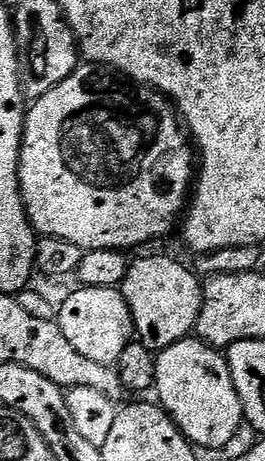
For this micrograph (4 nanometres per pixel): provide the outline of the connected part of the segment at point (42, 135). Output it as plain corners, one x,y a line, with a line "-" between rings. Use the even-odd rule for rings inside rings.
78,63
77,69
67,78
63,78
59,86
47,90
47,94
32,101
31,107
26,111
25,133
21,135
21,169
17,171
21,179
21,200
25,203
25,213
29,215
29,223
33,225
33,231
38,237
63,238
91,252
108,248
130,250
129,248
137,248
140,244
149,244
152,240
167,235
173,227
173,231
178,227
191,196
191,185
195,180
195,148
169,97
155,88
148,88
146,84
130,82
113,74
109,74
109,77
101,76
97,80
97,72
98,65

